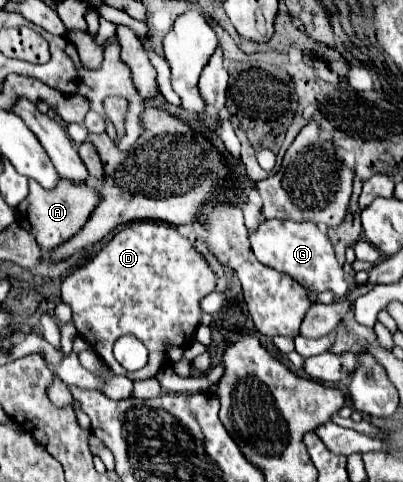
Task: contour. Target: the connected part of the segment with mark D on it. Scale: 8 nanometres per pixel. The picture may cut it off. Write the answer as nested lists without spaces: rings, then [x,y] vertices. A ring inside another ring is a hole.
[[[133,222],[121,228],[115,238],[85,266],[69,274],[61,284],[61,300],[73,310],[73,324],[79,336],[101,356],[101,360],[121,376],[131,380],[153,378],[167,364],[167,344],[185,346],[193,340],[195,328],[201,318],[199,300],[213,292],[215,274],[201,254],[197,254],[189,240],[179,236],[175,226],[157,226],[151,222]],[[125,334],[135,334],[149,350],[149,362],[137,372],[121,370],[121,364],[113,356],[113,344]]]

